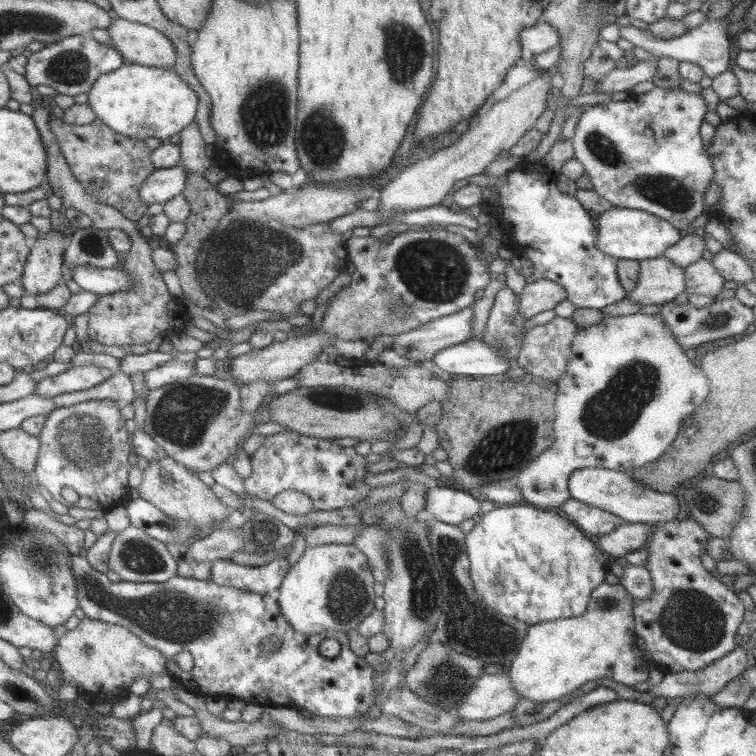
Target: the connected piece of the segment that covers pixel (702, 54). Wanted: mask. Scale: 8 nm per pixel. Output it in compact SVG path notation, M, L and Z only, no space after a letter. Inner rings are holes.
M723 16L719 20L705 20L702 24L695 28L686 29L686 31L679 36L660 39L653 36L647 28L641 29L636 28L632 25L625 27L618 27L620 37L631 42L635 48L642 48L645 52L649 52L655 58L661 58L667 56L667 58L675 58L678 62L689 62L696 64L704 72L704 76L707 78L713 78L725 70L729 69L730 66L730 37L728 34L729 18Z

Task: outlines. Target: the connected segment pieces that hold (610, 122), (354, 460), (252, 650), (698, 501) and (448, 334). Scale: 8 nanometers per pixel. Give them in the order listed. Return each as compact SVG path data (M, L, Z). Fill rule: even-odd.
M655 85L647 93L641 93L638 95L632 95L631 98L625 100L616 100L606 102L597 102L596 105L590 106L587 110L582 110L577 124L575 124L573 130L573 136L569 141L574 152L574 159L581 163L585 173L589 175L592 182L592 189L607 202L610 202L612 206L623 207L629 210L641 210L645 213L657 216L666 222L669 222L673 227L677 228L679 232L687 232L688 225L697 218L697 216L703 214L705 209L705 201L703 199L703 192L705 188L712 182L713 165L706 155L706 148L699 137L699 125L704 122L703 115L705 114L705 101L701 98L699 93L687 93L683 89L661 89Z
M282 431L277 434L267 435L264 443L251 454L250 464L252 473L245 479L246 489L249 495L264 500L273 501L280 493L297 490L305 492L314 503L315 510L336 510L342 512L345 507L359 505L359 501L367 498L370 487L363 482L366 471L364 466L366 458L357 454L353 447L339 446L335 439L324 439L313 436L305 436L295 431Z
M74 554L70 558L71 570L73 570L73 576L76 578L77 594L80 602L80 608L85 612L85 616L92 618L93 620L102 620L109 624L117 624L119 626L125 626L129 630L132 630L139 638L142 638L149 646L157 648L165 656L170 658L168 662L168 672L174 677L177 683L182 684L191 692L197 695L232 695L237 698L251 704L257 704L259 706L281 706L290 707L293 709L305 709L315 716L325 716L327 718L349 718L361 716L361 714L371 713L373 708L373 700L375 700L375 688L372 686L372 667L361 656L356 656L349 650L349 643L347 640L346 632L340 630L329 630L321 634L315 634L313 637L309 637L307 634L303 634L293 628L293 625L283 616L281 612L280 604L278 603L276 594L255 594L250 590L239 590L232 586L219 586L212 580L196 580L196 578L187 578L186 576L175 575L167 582L127 582L126 580L120 580L119 582L111 582L107 578L107 574L97 570L89 561L87 556L81 556L81 554ZM267 637L277 637L283 640L281 648L277 650L264 650L264 642L262 640ZM327 638L335 638L340 644L340 653L333 658L327 658L319 652L319 646L323 640ZM187 650L194 659L194 667L190 671L183 671L181 666L174 662L173 656L177 652L183 652Z
M703 474L683 482L673 494L683 506L684 515L702 526L708 535L727 541L738 519L744 517L743 491L740 481L725 480Z
M471 306L434 318L421 326L407 332L392 335L391 349L398 356L413 362L432 360L433 354L471 339L471 322L473 309Z

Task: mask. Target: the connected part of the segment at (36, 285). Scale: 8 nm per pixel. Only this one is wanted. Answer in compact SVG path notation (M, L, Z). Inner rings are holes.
M54 231L32 242L31 255L20 281L26 295L47 295L64 282L67 264L62 243L63 236Z

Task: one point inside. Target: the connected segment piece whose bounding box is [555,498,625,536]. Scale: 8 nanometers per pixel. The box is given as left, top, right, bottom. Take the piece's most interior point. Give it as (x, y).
(588, 518)

